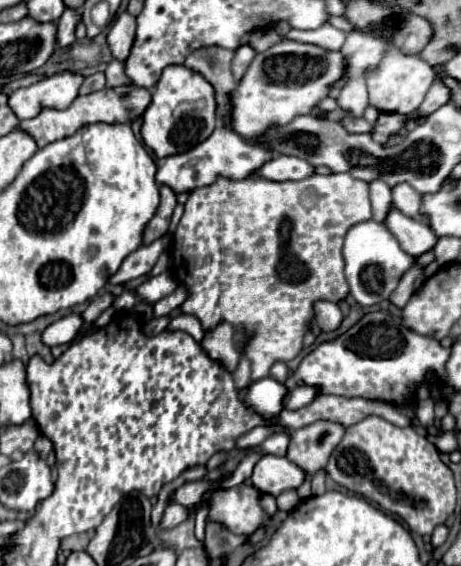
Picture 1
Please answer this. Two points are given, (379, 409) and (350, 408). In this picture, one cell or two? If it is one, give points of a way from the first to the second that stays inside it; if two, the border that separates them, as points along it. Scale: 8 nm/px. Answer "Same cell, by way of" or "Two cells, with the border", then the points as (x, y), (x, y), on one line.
Same cell, by way of (364, 407)

